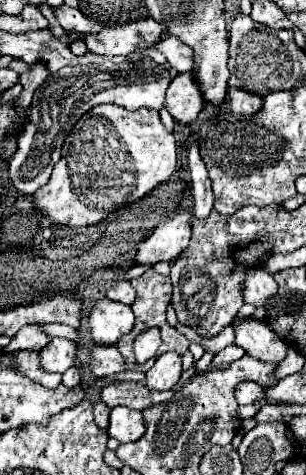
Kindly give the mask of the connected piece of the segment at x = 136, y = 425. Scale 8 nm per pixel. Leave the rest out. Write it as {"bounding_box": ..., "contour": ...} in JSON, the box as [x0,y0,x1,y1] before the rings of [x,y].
{"bounding_box":[107,406,145,442],"contour":[[[125,406],[111,408],[109,414],[109,428],[107,434],[119,442],[133,442],[139,440],[145,432],[145,424],[139,410],[129,410]]]}

